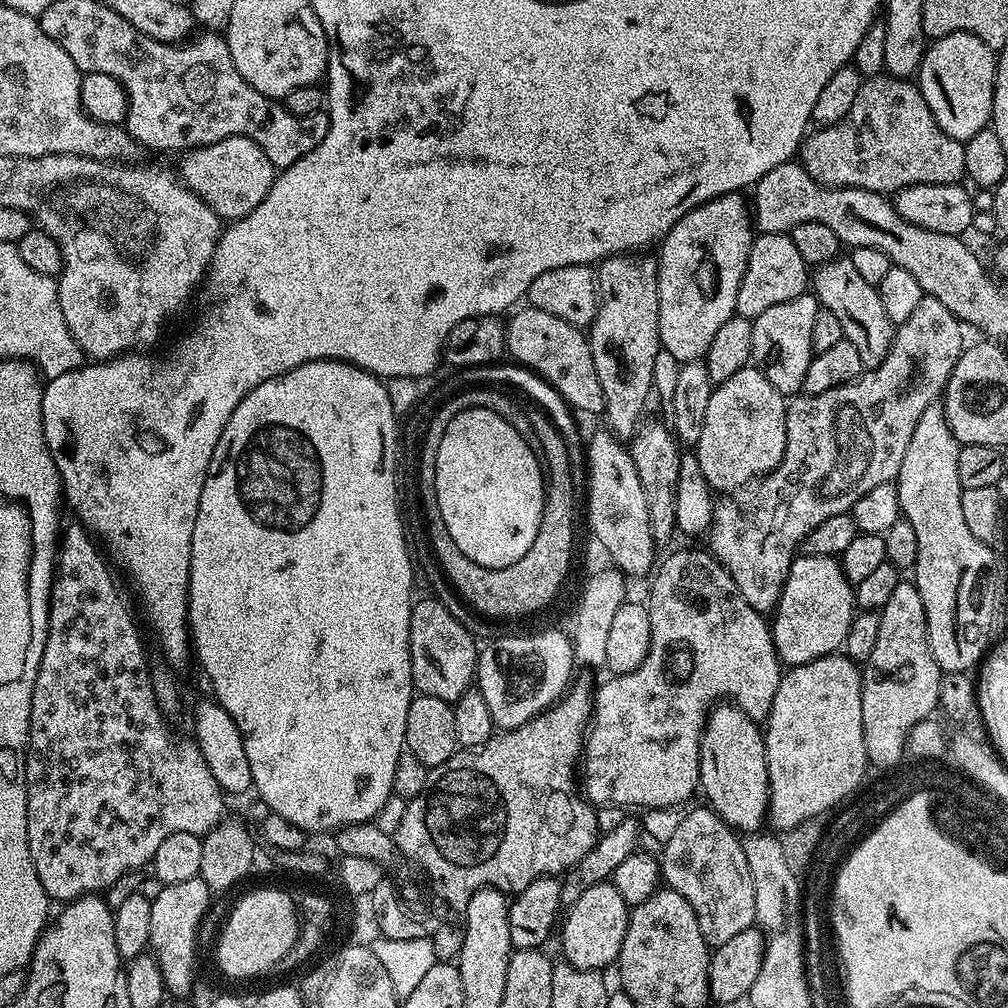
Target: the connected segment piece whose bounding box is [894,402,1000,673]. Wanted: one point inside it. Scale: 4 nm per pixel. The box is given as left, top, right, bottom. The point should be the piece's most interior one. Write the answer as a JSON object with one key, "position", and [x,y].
{"position":[958,576]}

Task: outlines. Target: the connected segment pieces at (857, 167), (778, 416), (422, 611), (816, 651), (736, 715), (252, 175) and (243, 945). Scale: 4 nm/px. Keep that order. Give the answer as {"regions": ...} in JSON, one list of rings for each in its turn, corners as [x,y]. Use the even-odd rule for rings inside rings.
{"regions":[[[[881,74],[865,79],[846,118],[809,131],[798,153],[799,163],[818,183],[829,188],[861,188],[895,194],[919,184],[958,184],[965,179],[963,143],[950,138],[938,126],[926,98],[911,79]]],[[[749,366],[738,370],[726,382],[715,385],[707,403],[702,436],[695,444],[701,472],[712,490],[732,494],[743,484],[759,481],[782,462],[786,450],[785,393],[774,390],[760,369]]],[[[429,598],[417,599],[413,603],[410,614],[410,658],[412,683],[419,695],[455,702],[466,689],[473,687],[477,655],[477,641],[458,624],[442,602]]],[[[797,555],[788,571],[780,600],[770,616],[772,641],[781,661],[788,666],[805,664],[823,656],[833,655],[837,650],[843,649],[844,639],[850,630],[850,622],[856,611],[854,585],[846,578],[837,557]]],[[[720,702],[708,713],[700,739],[700,787],[707,807],[737,833],[759,833],[768,815],[768,763],[761,725],[733,704]]],[[[231,136],[205,148],[193,148],[183,153],[182,160],[184,165],[178,168],[180,179],[191,192],[202,197],[206,206],[210,206],[210,210],[214,210],[214,214],[224,222],[235,222],[250,214],[250,210],[254,210],[254,206],[258,206],[258,202],[266,198],[270,186],[276,181],[278,175],[277,169],[272,167],[270,158],[266,158],[262,146],[258,146],[258,142],[245,136]]],[[[260,888],[249,896],[244,896],[236,904],[236,909],[228,916],[224,924],[224,933],[216,944],[216,960],[228,976],[260,976],[263,972],[271,973],[276,963],[287,954],[295,944],[300,932],[301,919],[297,911],[297,901],[288,897],[280,888]]]]}

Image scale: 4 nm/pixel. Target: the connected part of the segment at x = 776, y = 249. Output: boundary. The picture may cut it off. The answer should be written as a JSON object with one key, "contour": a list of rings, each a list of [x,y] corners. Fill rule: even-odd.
{"contour":[[[760,232],[750,246],[746,270],[742,274],[742,286],[738,286],[736,315],[753,321],[766,314],[770,306],[790,302],[790,298],[805,295],[810,288],[810,266],[798,254],[791,235],[787,232]]]}

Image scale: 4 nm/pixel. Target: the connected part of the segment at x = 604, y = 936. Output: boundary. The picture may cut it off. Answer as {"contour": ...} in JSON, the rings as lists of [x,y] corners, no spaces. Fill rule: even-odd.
{"contour":[[[610,882],[590,886],[567,909],[562,920],[560,944],[564,947],[563,959],[584,971],[604,970],[607,964],[615,965],[620,958],[620,947],[626,934],[630,909],[622,902],[622,894]]]}

